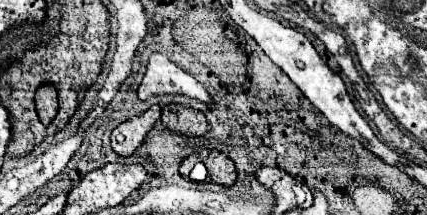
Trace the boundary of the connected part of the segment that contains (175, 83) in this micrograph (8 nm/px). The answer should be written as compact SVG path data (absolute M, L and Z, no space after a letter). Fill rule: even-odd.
M161 53L151 55L145 79L139 87L141 101L149 99L151 95L187 95L201 103L213 105L213 97L207 93L207 89L193 75L185 73Z

